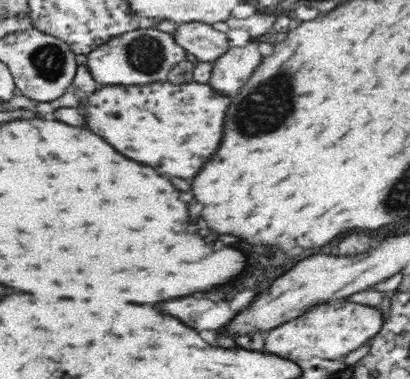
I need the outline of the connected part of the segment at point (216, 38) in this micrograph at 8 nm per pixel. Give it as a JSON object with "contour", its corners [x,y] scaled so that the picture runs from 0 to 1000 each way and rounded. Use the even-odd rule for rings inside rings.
{"contour":[[[498,58],[434,63],[420,103],[490,166],[520,166],[561,129],[554,90]]]}

